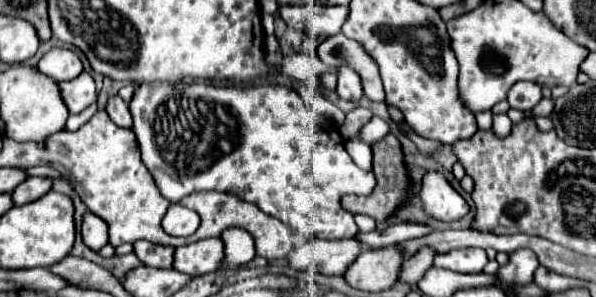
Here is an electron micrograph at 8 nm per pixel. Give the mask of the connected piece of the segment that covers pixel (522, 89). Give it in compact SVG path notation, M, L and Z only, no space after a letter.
M517 82L509 90L509 98L507 100L509 100L509 104L513 100L513 108L515 110L529 112L541 100L541 86L533 84L533 82Z

